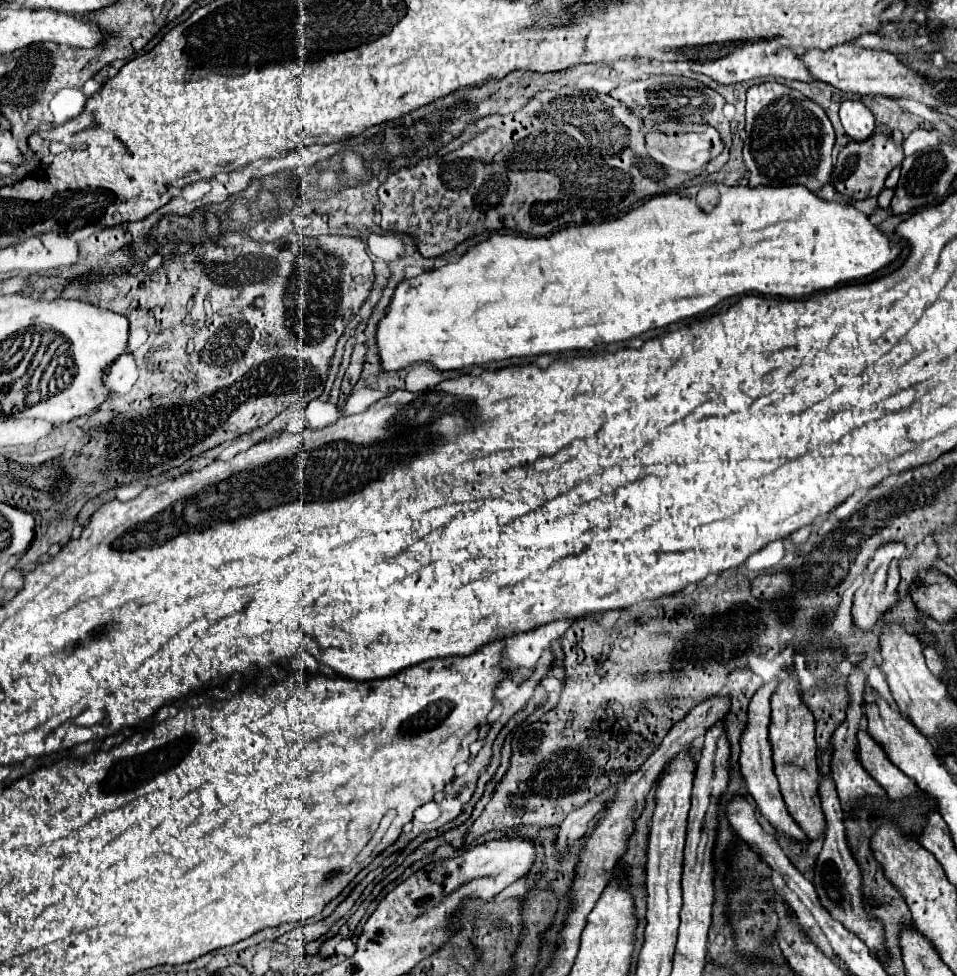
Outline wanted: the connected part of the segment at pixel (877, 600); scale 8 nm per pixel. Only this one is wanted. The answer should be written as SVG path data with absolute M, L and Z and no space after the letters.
M896 542L896 544L884 544L882 548L878 548L878 554L874 554L874 558L868 564L868 570L864 574L864 584L856 590L854 594L854 604L852 604L852 616L854 616L854 626L858 630L872 630L874 624L878 624L884 618L884 612L888 612L892 606L896 606L898 602L898 584L900 584L900 576L898 576L898 558L904 554L904 544Z

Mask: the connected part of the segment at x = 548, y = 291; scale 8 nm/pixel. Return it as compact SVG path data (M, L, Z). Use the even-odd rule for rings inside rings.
M714 184L720 192L720 200L714 210L702 212L696 204L696 194L700 186L690 186L680 190L680 194L662 194L646 200L642 206L630 210L618 220L602 222L602 224L582 224L582 226L568 226L562 228L550 236L490 236L484 242L478 242L466 250L466 254L454 262L446 264L436 270L426 270L418 274L416 278L404 280L396 286L394 296L390 300L390 306L386 308L382 320L376 328L376 348L380 354L380 366L384 372L394 372L406 366L412 366L416 362L428 362L438 370L460 370L468 366L482 366L486 362L494 360L506 360L506 358L522 358L522 356L536 356L536 354L550 354L550 352L562 352L562 350L580 350L580 348L594 348L598 344L610 344L628 340L632 336L638 336L650 328L662 328L672 322L692 318L696 314L702 314L716 306L720 300L738 296L738 294L764 294L764 296L786 296L786 298L802 298L820 290L836 288L838 284L852 282L866 278L880 268L888 266L900 252L900 246L890 246L890 240L868 220L866 214L858 212L856 208L848 208L838 202L828 202L812 194L806 186L794 184L794 186L726 186L726 184Z

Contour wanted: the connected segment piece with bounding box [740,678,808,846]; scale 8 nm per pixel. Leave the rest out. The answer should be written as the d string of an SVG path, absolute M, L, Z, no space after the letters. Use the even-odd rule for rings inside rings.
M774 678L770 682L766 682L750 700L750 706L748 706L748 724L740 736L740 772L744 776L744 782L748 786L748 794L752 796L752 800L756 802L756 808L758 808L758 814L780 834L786 834L794 840L798 840L800 844L808 844L808 836L802 832L802 828L798 828L798 824L794 822L794 818L788 814L786 810L786 804L782 800L782 794L780 794L780 786L778 786L778 778L774 774L774 760L772 760L772 744L770 744L770 738L768 738L768 732L770 732L770 722L772 722L772 716L770 716L770 698L776 690L776 686L780 684L782 680L780 678Z

